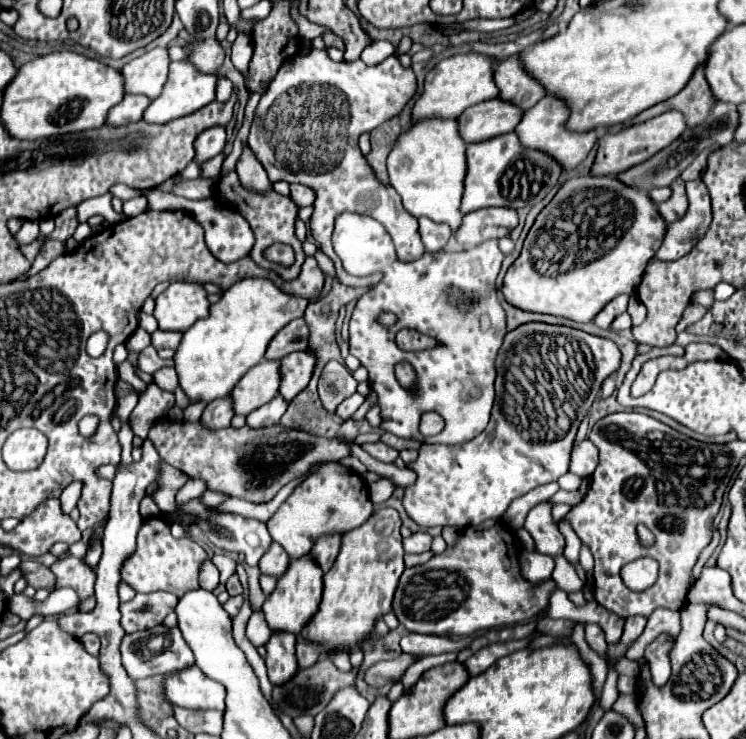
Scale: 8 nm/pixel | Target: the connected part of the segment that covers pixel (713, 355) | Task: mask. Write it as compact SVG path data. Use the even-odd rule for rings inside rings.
M690 344L686 348L686 360L696 362L696 360L724 360L728 358L726 352L722 352L718 346L712 344Z

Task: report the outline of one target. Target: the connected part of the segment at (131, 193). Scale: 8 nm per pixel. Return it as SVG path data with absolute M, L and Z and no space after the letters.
M114 184L108 192L110 192L112 196L116 196L116 198L120 198L120 200L130 200L130 198L134 198L134 196L140 196L138 190L128 188L128 186L124 186L124 184Z

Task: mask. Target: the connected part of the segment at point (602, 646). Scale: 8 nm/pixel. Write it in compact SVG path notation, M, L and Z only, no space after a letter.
M598 624L586 626L586 642L596 650L602 658L606 658L606 640L604 640L604 630Z

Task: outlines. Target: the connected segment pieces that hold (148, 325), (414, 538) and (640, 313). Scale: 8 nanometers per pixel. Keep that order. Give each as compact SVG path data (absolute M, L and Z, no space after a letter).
M140 310L136 316L138 316L138 324L140 324L140 328L144 328L146 332L154 332L154 330L158 328L158 324L156 324L156 320L154 320L152 314L146 314L144 310Z
M414 532L412 536L404 538L404 550L406 552L424 552L430 550L432 536L428 532Z
M630 296L628 314L632 316L632 322L634 322L634 326L636 326L636 324L644 322L644 318L646 318L646 306L644 306L636 296Z

